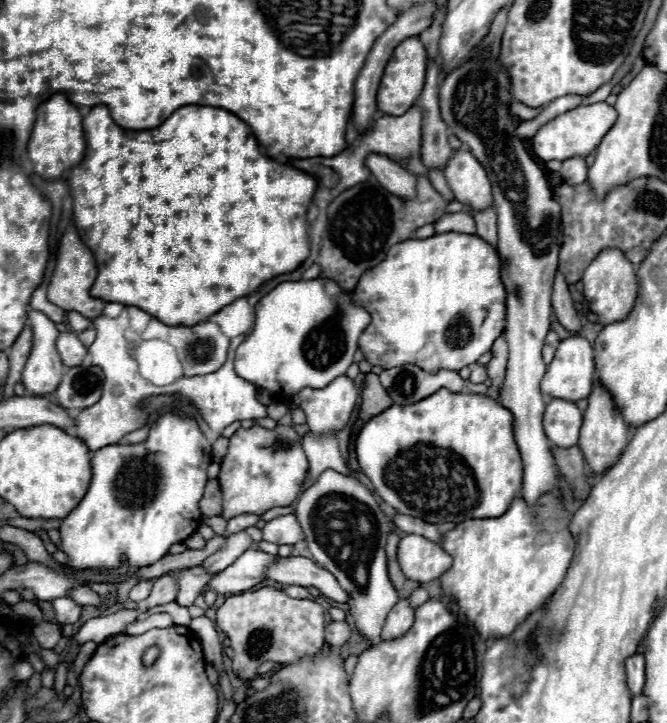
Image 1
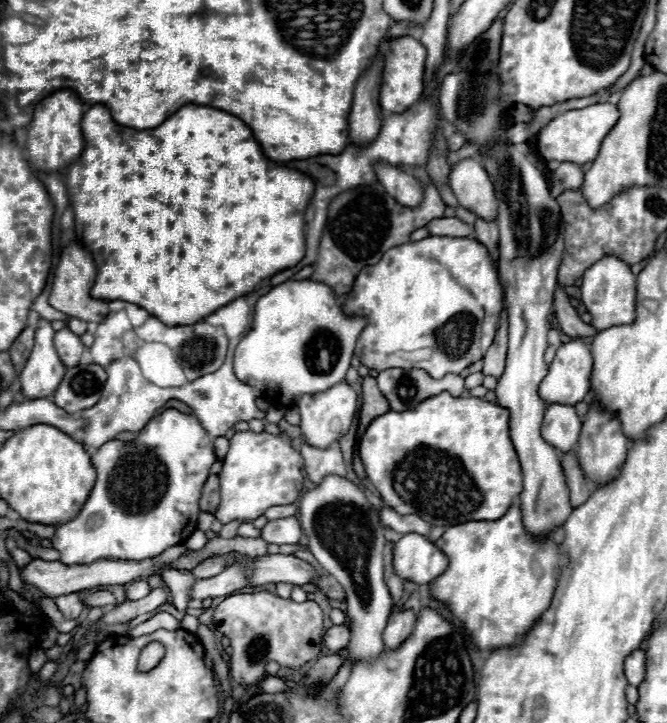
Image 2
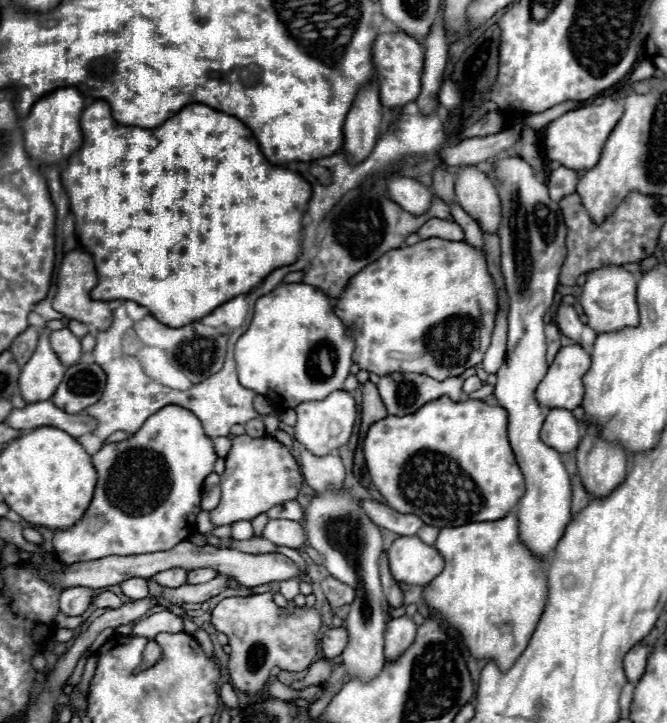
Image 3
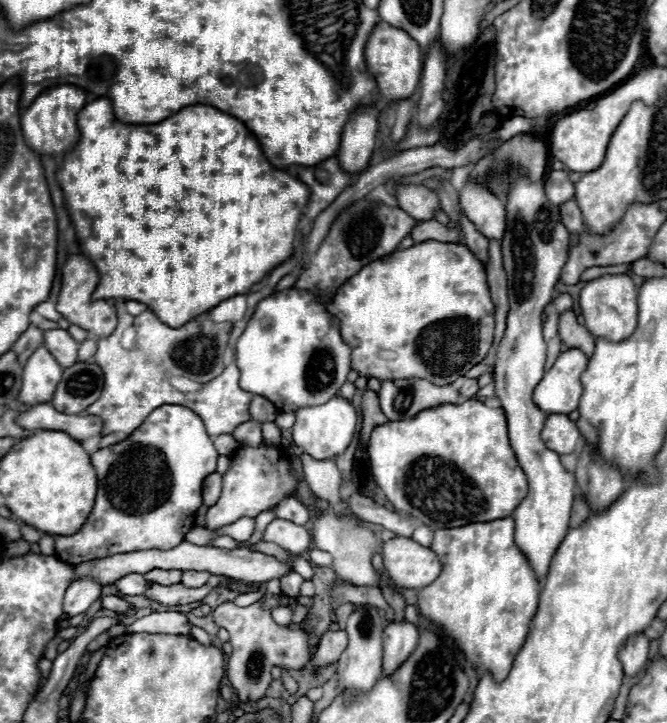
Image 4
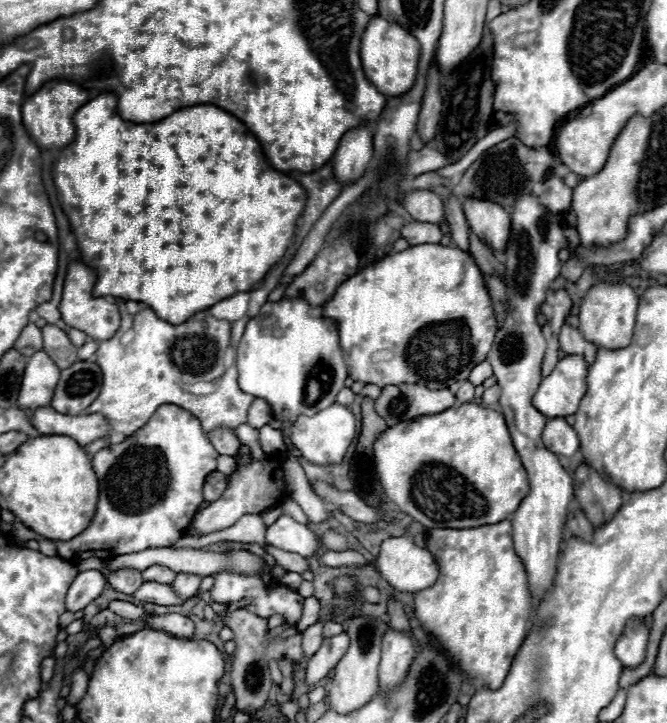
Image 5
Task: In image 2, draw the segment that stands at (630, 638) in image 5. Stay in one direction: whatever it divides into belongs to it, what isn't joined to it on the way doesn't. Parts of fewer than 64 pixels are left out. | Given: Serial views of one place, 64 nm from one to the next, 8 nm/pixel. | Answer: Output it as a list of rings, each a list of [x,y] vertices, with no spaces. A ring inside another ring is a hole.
[[[634,650],[626,660],[624,660],[624,672],[628,678],[628,684],[638,688],[644,680],[644,650]]]

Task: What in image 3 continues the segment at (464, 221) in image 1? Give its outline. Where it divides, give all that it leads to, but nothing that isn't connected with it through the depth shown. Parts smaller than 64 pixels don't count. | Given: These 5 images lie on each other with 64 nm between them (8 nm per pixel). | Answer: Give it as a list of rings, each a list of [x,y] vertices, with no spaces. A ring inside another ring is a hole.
[[[432,218],[428,220],[420,230],[418,230],[420,238],[444,238],[444,240],[464,240],[464,230],[452,222],[452,220],[440,220],[440,218]]]

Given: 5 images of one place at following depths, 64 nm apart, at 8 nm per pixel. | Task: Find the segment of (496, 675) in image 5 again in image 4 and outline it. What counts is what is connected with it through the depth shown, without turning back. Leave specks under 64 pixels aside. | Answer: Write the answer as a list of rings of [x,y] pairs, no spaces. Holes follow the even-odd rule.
[[[512,516],[494,522],[476,522],[454,530],[436,530],[430,548],[438,554],[442,562],[442,574],[430,586],[418,592],[420,614],[438,624],[444,630],[444,634],[450,636],[454,644],[466,654],[466,660],[472,666],[490,670],[496,680],[506,678],[516,654],[526,642],[530,622],[536,616],[542,592],[542,582],[534,574],[528,558],[514,544]]]

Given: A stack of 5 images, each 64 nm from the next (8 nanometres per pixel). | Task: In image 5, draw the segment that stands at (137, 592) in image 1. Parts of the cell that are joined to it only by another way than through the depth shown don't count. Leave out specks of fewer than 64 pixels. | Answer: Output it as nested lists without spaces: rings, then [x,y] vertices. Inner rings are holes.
[[[116,570],[114,574],[108,574],[106,578],[112,584],[112,588],[122,594],[134,594],[144,584],[142,574],[138,570]]]

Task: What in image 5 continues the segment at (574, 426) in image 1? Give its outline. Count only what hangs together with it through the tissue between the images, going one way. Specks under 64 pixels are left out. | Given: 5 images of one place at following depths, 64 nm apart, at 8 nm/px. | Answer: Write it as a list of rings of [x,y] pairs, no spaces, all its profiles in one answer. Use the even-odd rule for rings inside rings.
[[[550,418],[542,432],[542,440],[550,452],[560,456],[572,456],[580,448],[576,430],[564,418]]]

